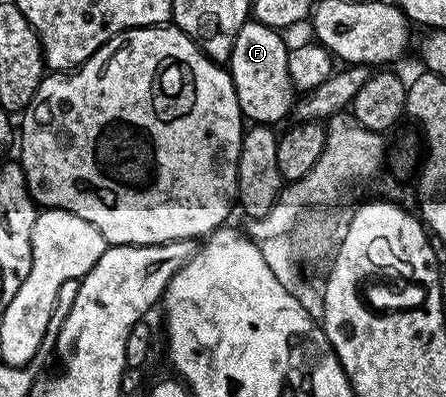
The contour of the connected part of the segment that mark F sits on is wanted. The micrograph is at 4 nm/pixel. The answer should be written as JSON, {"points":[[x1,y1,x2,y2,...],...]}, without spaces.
{"points":[[254,19,245,21,234,39,234,51,230,72,234,91,238,95,240,111,249,122,258,125,275,126,275,121,287,118,294,104,294,90,290,73,286,71,289,42,284,42,279,32]]}

